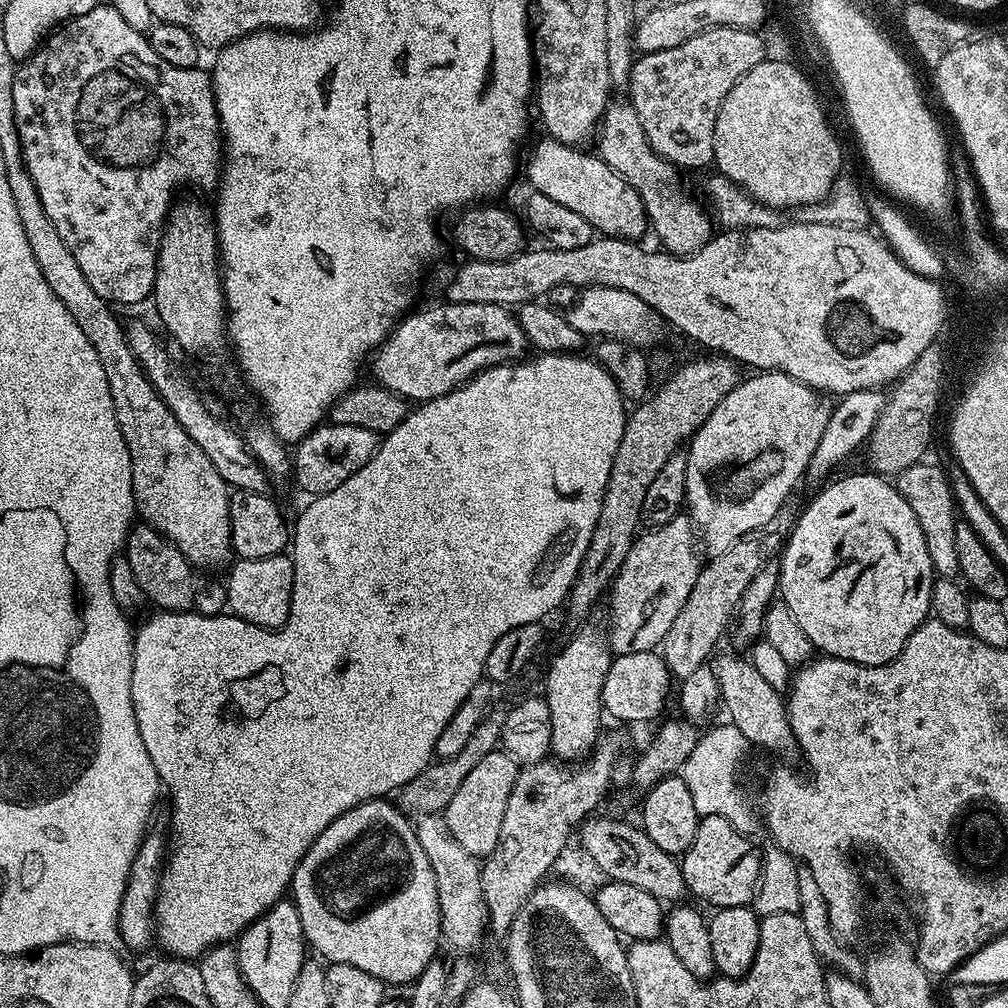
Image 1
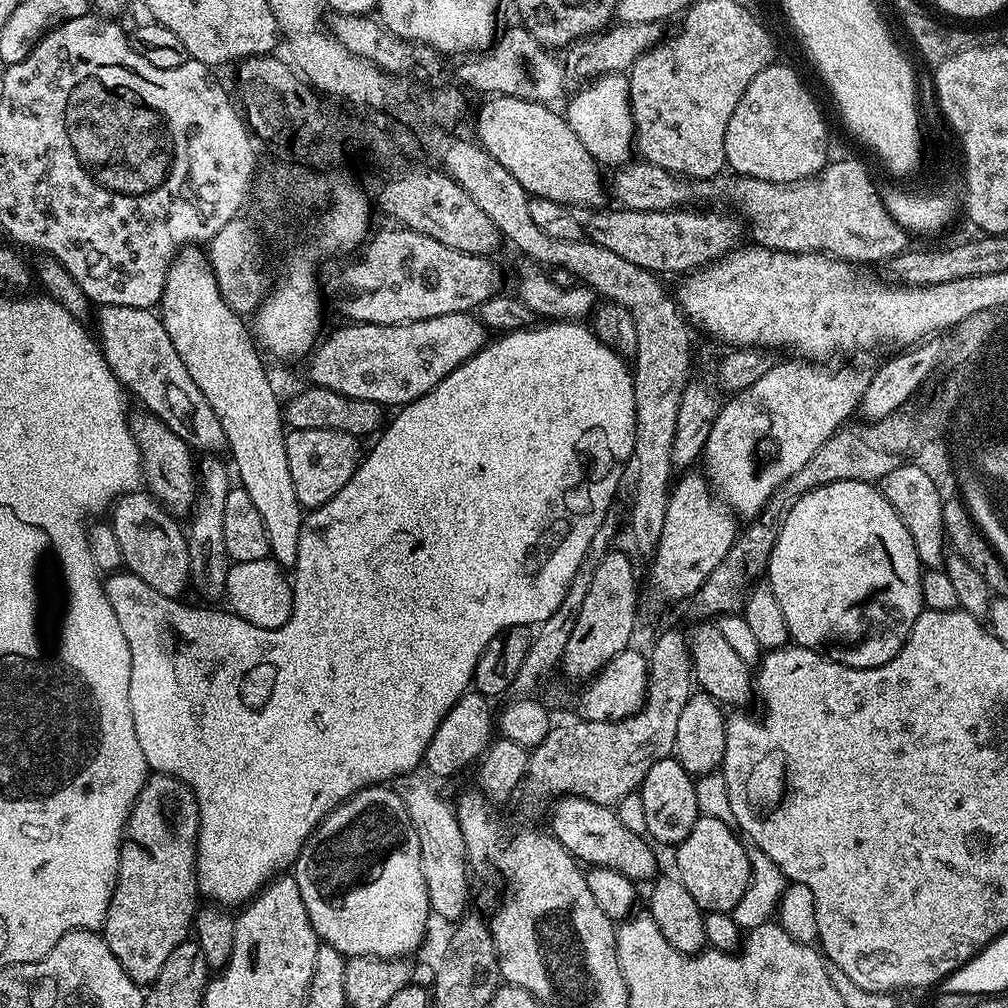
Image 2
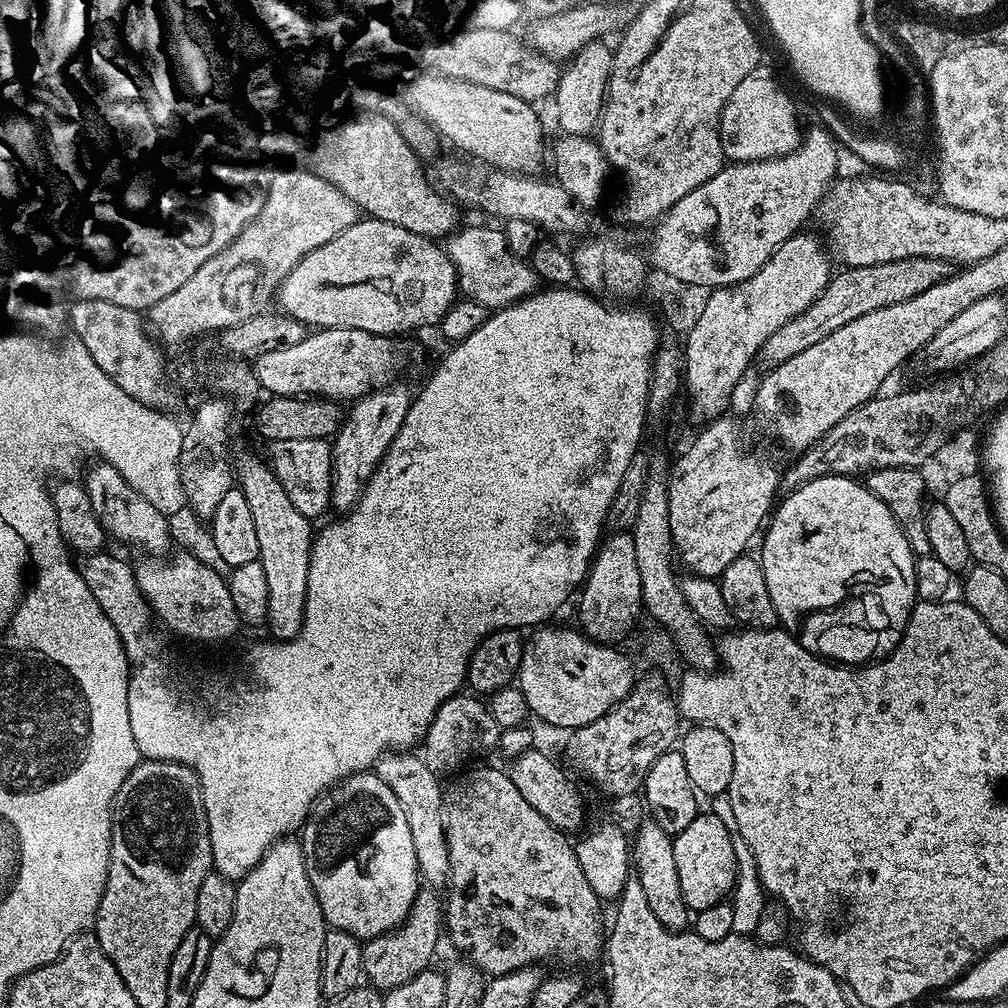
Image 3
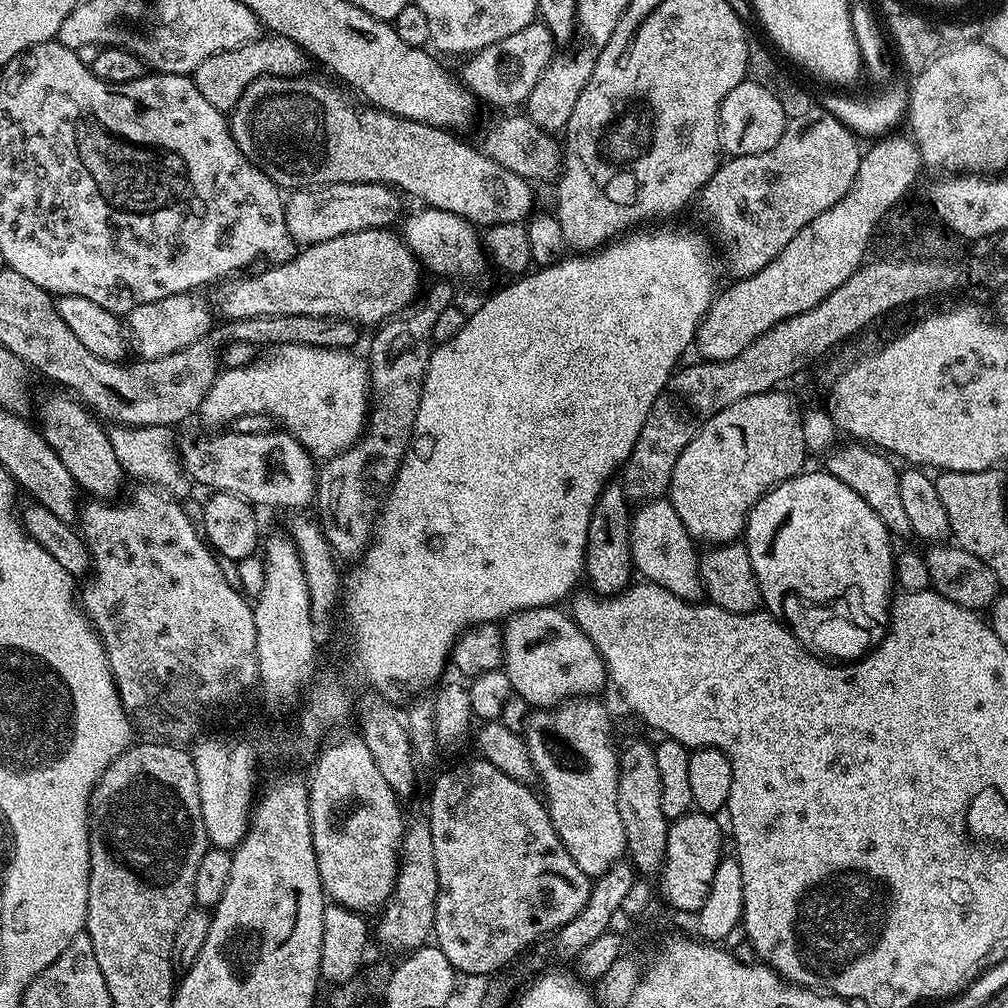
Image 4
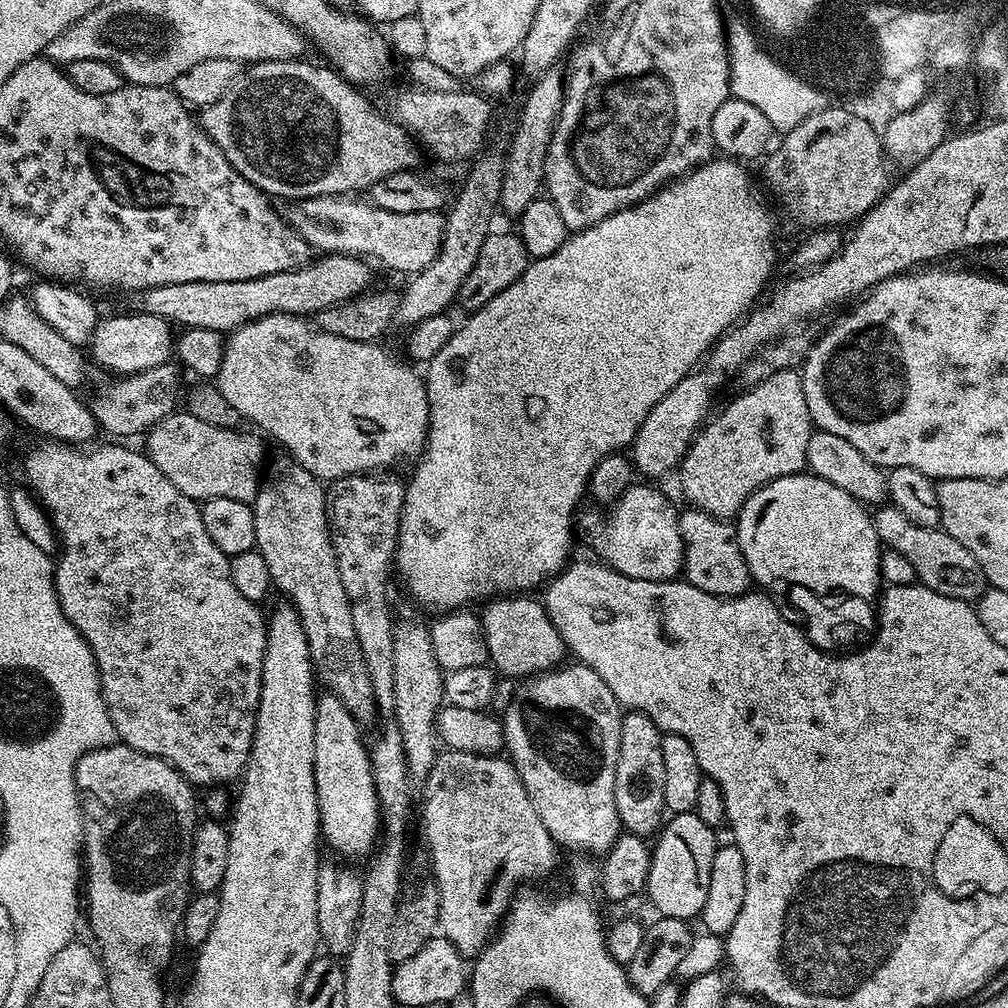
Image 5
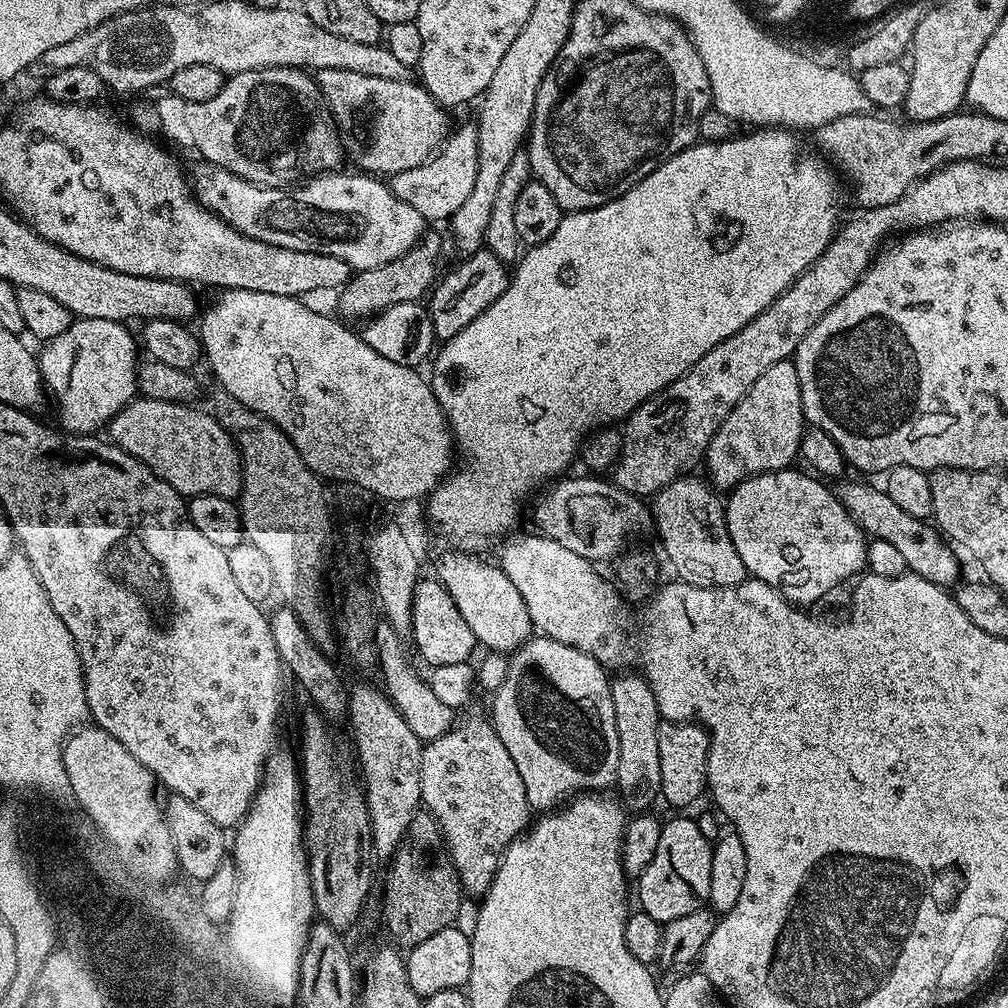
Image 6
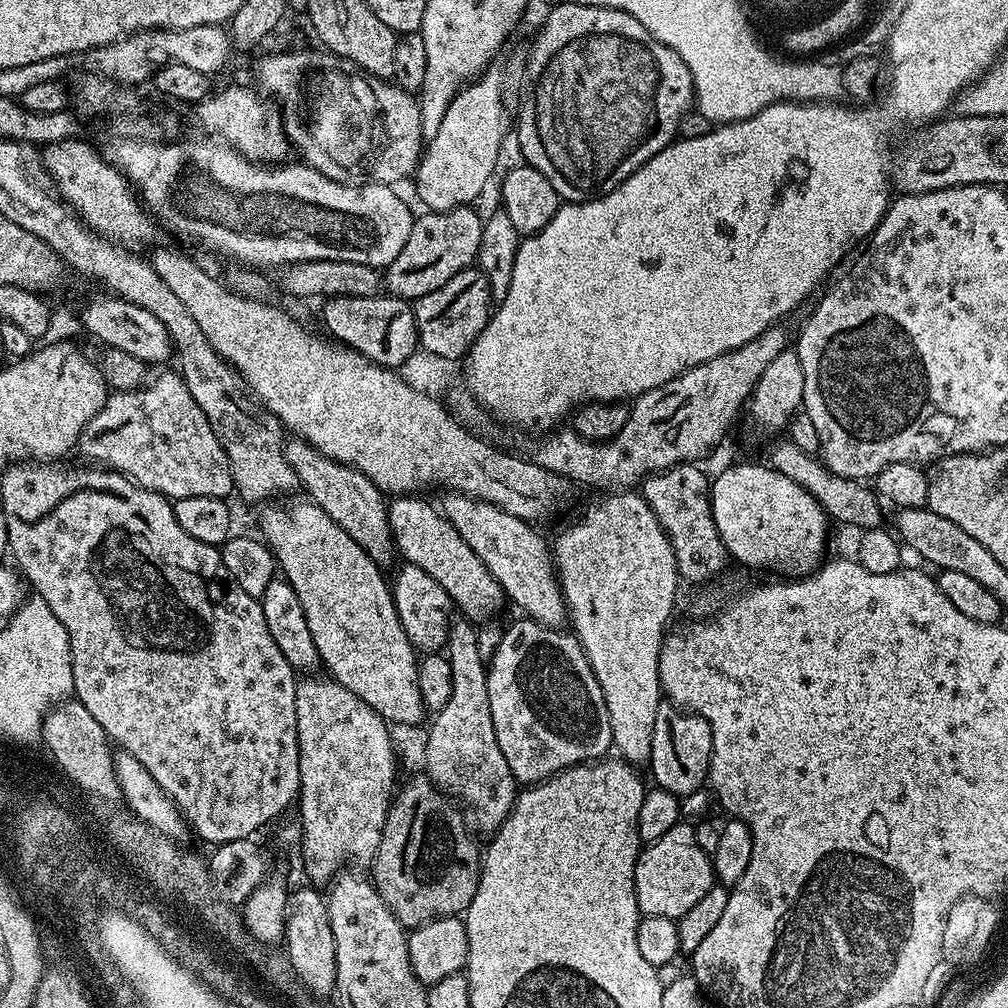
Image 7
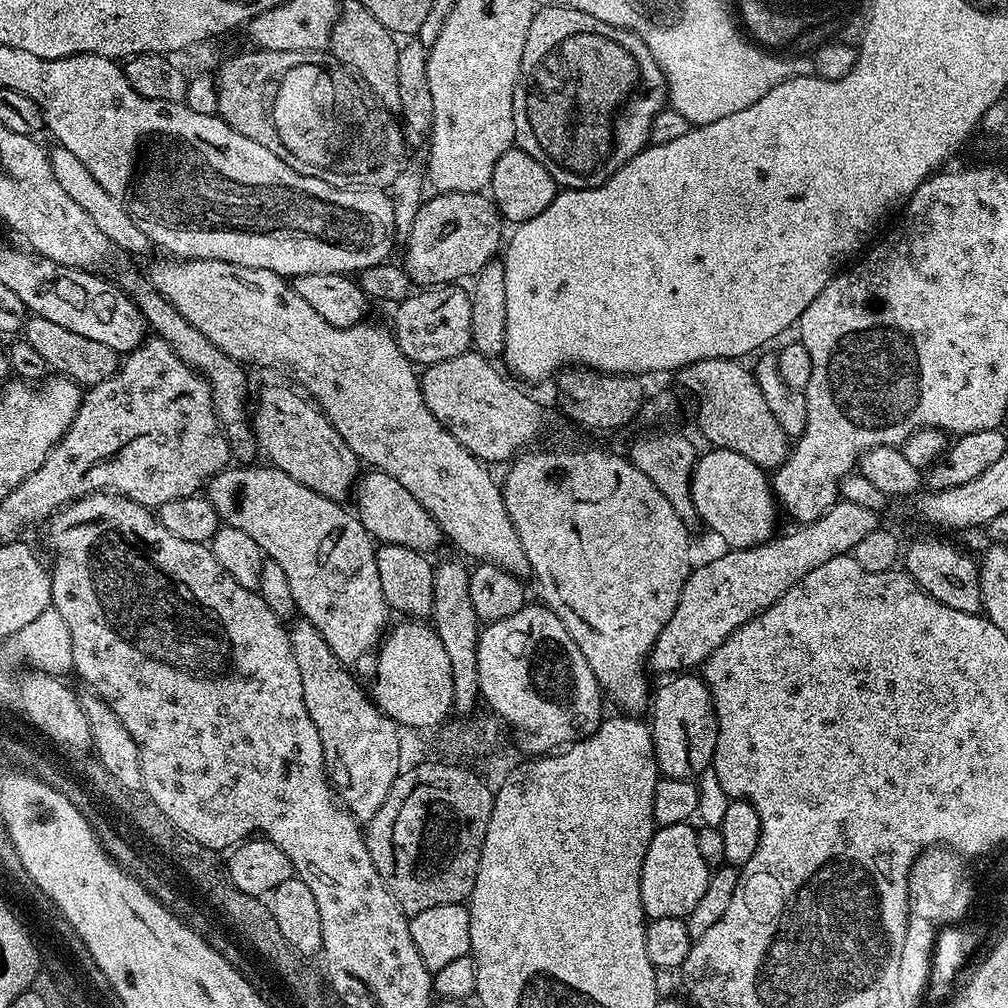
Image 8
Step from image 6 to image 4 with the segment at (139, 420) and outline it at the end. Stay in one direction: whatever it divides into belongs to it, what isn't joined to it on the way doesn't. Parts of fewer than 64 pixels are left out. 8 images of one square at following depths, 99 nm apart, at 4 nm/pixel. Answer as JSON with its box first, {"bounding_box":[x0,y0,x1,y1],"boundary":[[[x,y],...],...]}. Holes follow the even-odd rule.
{"bounding_box":[178,430,318,510],"boundary":[[[231,430],[225,431],[225,436],[200,436],[197,440],[183,440],[181,439],[178,444],[178,451],[180,453],[180,463],[184,466],[184,471],[189,481],[201,484],[202,487],[208,488],[212,492],[229,492],[238,498],[247,500],[253,506],[261,506],[265,504],[268,508],[296,508],[292,510],[304,510],[307,504],[311,505],[316,499],[316,478],[318,475],[317,461],[313,460],[311,454],[301,446],[298,441],[288,432],[283,430],[273,430],[266,434],[238,434]]]}

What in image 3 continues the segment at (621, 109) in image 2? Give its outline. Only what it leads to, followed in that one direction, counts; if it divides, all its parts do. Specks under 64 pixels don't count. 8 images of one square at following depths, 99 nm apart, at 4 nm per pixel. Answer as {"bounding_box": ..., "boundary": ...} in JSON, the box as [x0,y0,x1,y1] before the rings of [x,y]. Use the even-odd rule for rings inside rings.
{"bounding_box":[554,39,613,137],"boundary":[[[603,39],[586,43],[580,52],[567,61],[566,67],[561,71],[560,81],[554,93],[556,120],[560,123],[561,133],[569,136],[591,137],[597,131],[600,111],[604,109],[613,62],[613,49],[607,48],[604,43]]]}

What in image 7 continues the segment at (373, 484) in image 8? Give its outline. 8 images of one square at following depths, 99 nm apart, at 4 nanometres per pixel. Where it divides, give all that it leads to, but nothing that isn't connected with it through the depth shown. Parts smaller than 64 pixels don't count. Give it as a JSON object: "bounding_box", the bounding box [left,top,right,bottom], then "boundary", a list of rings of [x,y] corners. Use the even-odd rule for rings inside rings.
{"bounding_box":[388,494,506,622],"boundary":[[[400,494],[389,503],[388,521],[392,531],[392,540],[396,551],[407,563],[422,566],[442,590],[452,599],[453,605],[460,608],[465,617],[473,622],[491,621],[496,611],[506,604],[506,597],[500,583],[492,577],[490,570],[466,546],[462,534],[454,530],[454,526],[439,507],[436,508],[428,500],[419,500],[416,494]]]}

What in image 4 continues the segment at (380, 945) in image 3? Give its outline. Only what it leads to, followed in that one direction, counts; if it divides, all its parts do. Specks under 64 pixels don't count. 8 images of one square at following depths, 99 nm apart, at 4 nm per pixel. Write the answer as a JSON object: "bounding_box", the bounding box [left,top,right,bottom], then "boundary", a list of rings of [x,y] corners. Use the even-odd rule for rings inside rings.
{"bounding_box":[374,819,440,954],"boundary":[[[409,819],[404,837],[400,843],[400,872],[396,875],[396,891],[391,900],[379,913],[380,925],[375,925],[374,936],[381,940],[392,952],[409,954],[429,943],[436,927],[436,899],[440,893],[438,886],[438,866],[434,858],[434,842],[427,819]]]}

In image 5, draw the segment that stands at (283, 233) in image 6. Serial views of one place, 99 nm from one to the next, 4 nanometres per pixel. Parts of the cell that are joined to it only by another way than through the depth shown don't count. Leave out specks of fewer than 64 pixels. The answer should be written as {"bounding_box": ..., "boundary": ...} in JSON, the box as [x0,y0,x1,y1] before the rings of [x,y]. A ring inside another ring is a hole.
{"bounding_box":[287,194,444,274],"boundary":[[[348,194],[315,196],[289,203],[287,208],[289,227],[312,249],[324,254],[341,252],[347,256],[367,258],[403,274],[420,272],[430,266],[438,254],[444,233],[444,216],[440,212],[394,214],[394,210],[382,210],[371,199],[353,198]]]}

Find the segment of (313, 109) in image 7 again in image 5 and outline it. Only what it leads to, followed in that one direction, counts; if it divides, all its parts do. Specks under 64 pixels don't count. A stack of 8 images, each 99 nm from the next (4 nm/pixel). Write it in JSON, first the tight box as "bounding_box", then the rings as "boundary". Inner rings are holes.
{"bounding_box":[390,87,492,160],"boundary":[[[413,87],[411,91],[398,93],[390,112],[427,151],[429,148],[440,160],[475,158],[485,151],[488,127],[492,124],[489,97],[476,90],[439,92]]]}

